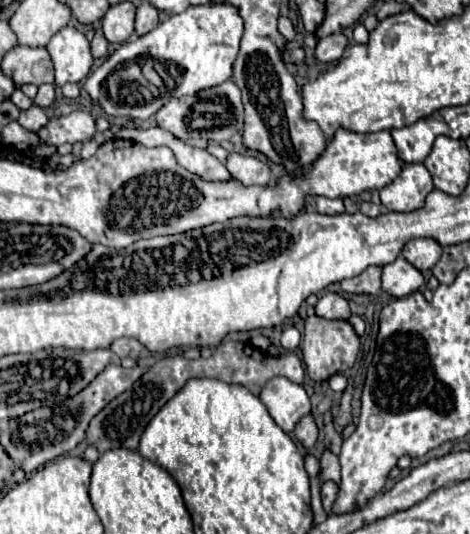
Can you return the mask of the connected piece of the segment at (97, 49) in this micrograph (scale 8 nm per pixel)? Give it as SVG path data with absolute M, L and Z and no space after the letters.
M96 27L94 29L94 39L92 39L92 53L96 59L100 57L106 57L108 55L108 41L102 33L102 27Z

